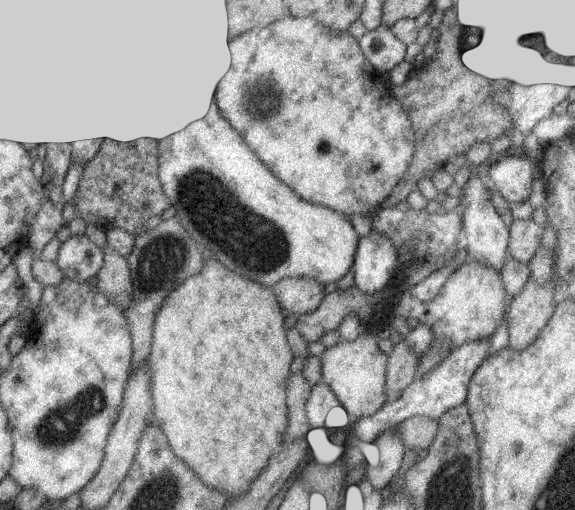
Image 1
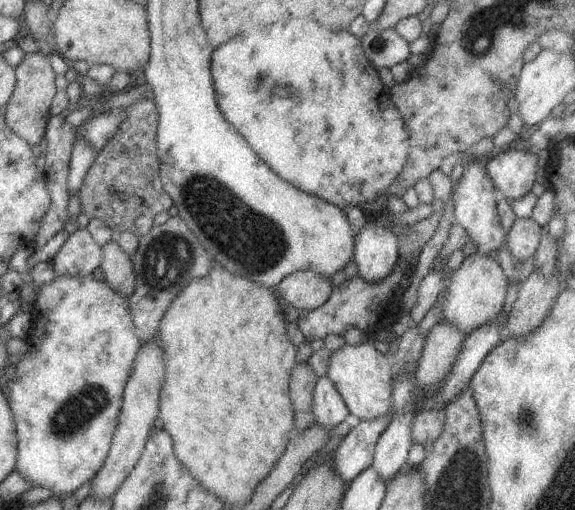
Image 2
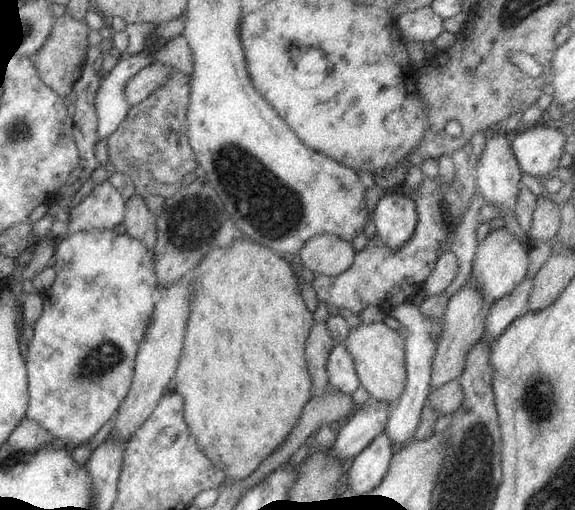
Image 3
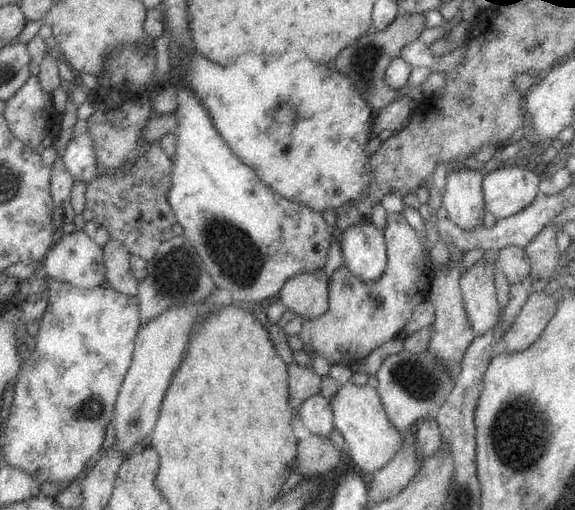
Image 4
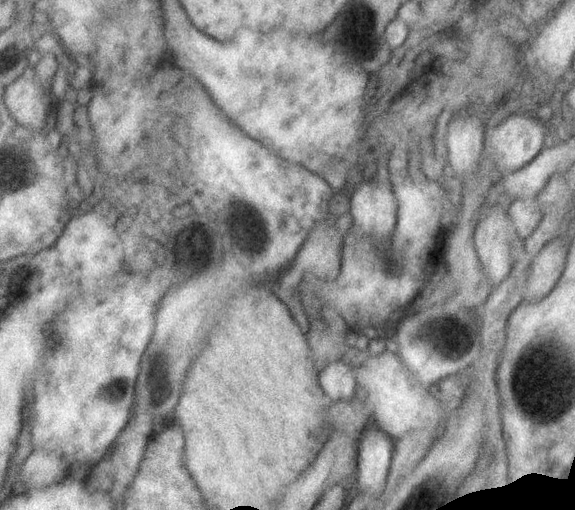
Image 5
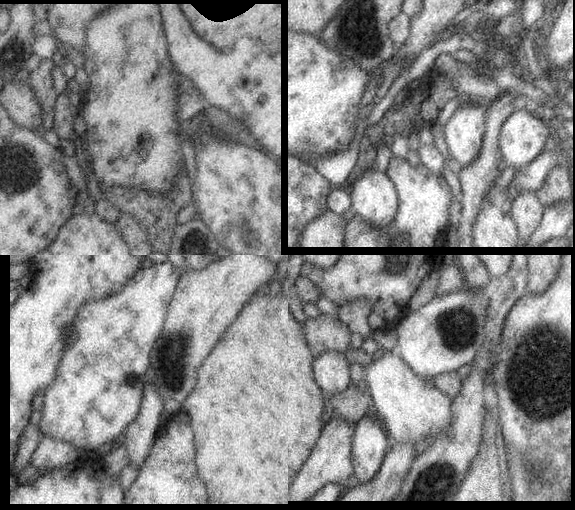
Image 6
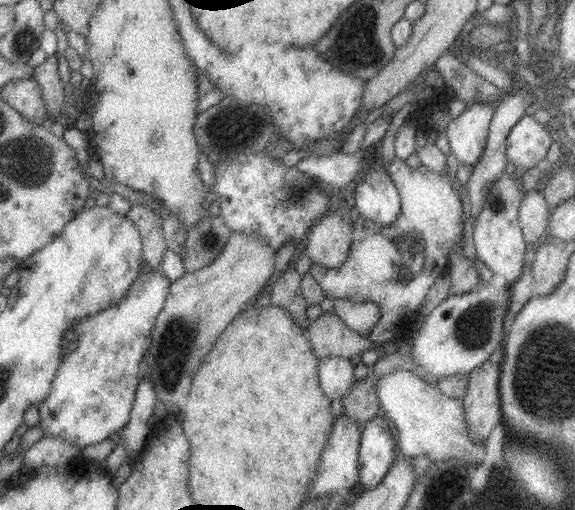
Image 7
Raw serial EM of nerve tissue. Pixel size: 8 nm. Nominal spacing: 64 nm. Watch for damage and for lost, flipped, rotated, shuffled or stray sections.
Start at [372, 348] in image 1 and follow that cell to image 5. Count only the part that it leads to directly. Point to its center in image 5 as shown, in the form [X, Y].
[402, 406]

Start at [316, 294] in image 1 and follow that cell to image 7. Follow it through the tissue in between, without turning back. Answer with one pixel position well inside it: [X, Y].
[328, 245]

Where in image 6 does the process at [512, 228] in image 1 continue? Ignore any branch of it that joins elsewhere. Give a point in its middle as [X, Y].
[527, 208]

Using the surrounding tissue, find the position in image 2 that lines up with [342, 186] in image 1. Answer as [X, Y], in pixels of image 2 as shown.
[342, 186]

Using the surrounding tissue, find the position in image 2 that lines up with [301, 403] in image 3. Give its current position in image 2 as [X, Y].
[293, 433]

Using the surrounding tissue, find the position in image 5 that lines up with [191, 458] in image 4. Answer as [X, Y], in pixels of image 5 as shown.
[215, 434]

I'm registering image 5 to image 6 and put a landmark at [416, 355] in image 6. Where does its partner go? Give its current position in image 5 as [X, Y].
[421, 357]

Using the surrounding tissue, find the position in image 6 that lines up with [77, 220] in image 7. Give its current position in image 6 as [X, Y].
[70, 224]

